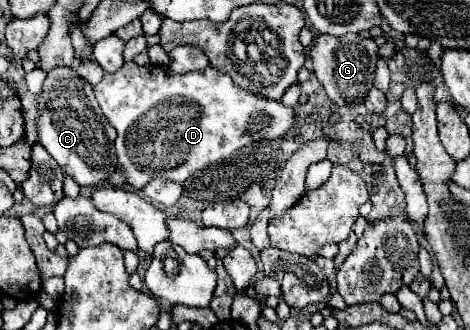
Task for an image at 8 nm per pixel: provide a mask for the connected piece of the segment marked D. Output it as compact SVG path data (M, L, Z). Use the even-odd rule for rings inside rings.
M125 62L119 72L105 74L93 90L103 114L117 130L117 172L121 172L125 180L137 190L141 190L155 176L183 184L195 172L223 164L243 148L249 148L253 134L271 140L295 128L299 120L295 108L285 106L281 100L267 100L265 96L243 92L243 88L237 88L237 84L227 74L211 66L203 72L177 74L167 66L139 66L135 62Z

